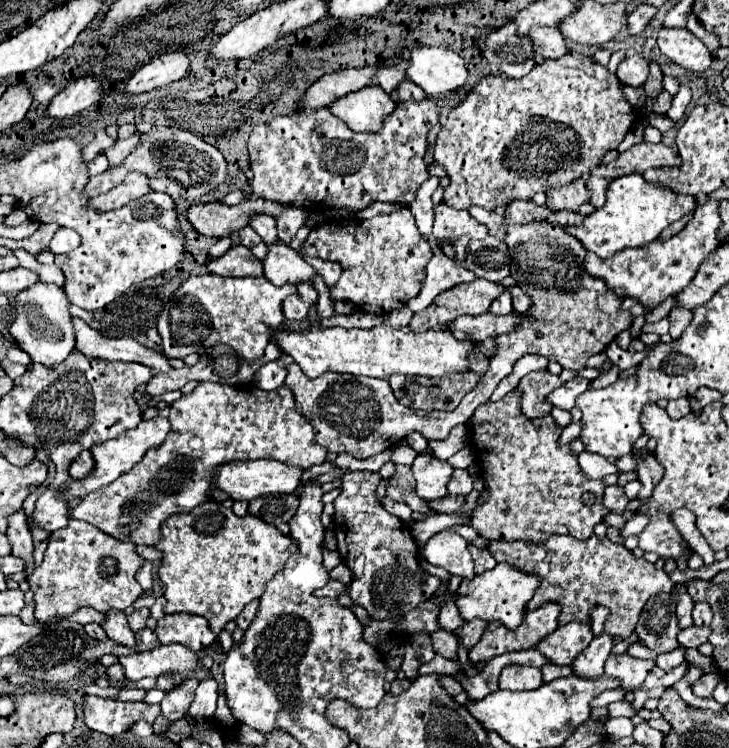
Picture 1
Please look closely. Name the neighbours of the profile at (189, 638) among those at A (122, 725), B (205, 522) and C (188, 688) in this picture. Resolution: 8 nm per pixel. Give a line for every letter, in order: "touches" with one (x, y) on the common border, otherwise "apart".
A: apart
B: touches (197, 615)
C: apart

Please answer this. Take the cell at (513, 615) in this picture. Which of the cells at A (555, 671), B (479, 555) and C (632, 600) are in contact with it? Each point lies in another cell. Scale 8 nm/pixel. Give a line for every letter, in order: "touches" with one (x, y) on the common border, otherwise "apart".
A: apart
B: touches (487, 570)
C: touches (525, 573)

